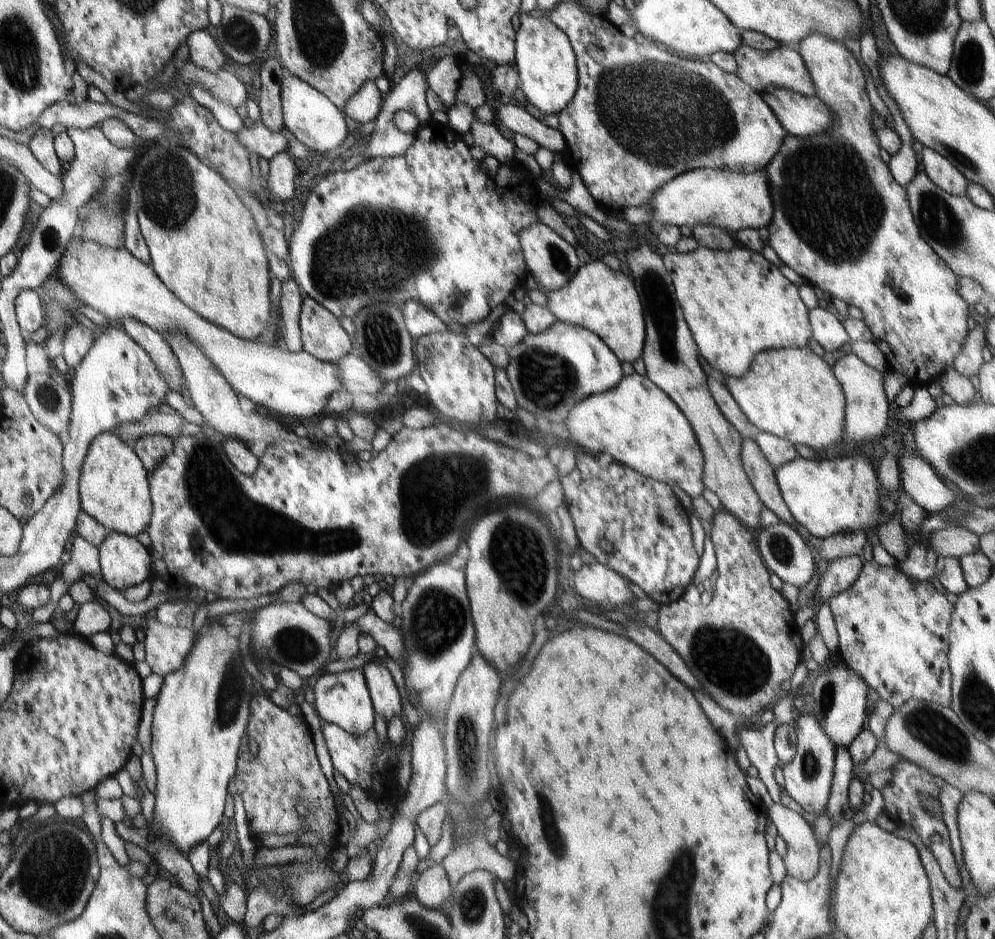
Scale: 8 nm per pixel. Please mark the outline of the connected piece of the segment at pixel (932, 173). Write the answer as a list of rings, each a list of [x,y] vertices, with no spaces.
[[[928,147],[922,149],[918,158],[924,165],[924,171],[938,188],[954,196],[966,194],[969,181],[961,172],[958,172],[951,161]]]

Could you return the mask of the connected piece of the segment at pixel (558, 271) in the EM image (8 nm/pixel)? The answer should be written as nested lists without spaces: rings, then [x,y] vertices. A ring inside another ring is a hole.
[[[541,222],[531,224],[520,232],[520,246],[522,246],[529,275],[533,276],[535,281],[540,282],[547,290],[557,291],[568,286],[582,265],[578,262],[574,246]]]

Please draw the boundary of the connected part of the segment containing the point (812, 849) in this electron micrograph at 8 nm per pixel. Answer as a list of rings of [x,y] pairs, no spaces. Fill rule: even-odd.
[[[780,802],[767,808],[767,815],[786,842],[788,852],[783,861],[787,874],[802,881],[812,880],[820,866],[820,845],[813,840],[801,813]]]

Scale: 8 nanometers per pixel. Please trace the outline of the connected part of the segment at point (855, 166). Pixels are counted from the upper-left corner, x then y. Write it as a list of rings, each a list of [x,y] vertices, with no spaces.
[[[822,34],[805,36],[799,42],[796,50],[804,59],[804,64],[808,69],[809,75],[812,77],[812,84],[814,84],[814,90],[816,90],[816,98],[820,98],[820,100],[828,106],[828,110],[830,110],[830,114],[832,114],[832,118],[834,118],[834,124],[832,124],[832,128],[828,128],[828,132],[820,132],[820,134],[816,134],[816,136],[804,138],[804,144],[802,144],[802,146],[806,146],[806,148],[796,146],[797,137],[786,133],[778,151],[772,156],[770,164],[764,168],[763,171],[768,174],[768,188],[770,188],[770,196],[772,197],[772,204],[774,204],[772,222],[767,226],[769,238],[765,243],[776,252],[778,258],[780,258],[784,265],[786,264],[786,266],[793,268],[794,272],[802,276],[810,285],[831,296],[836,296],[836,298],[840,298],[840,300],[844,300],[848,306],[855,306],[861,311],[862,322],[868,326],[868,330],[872,335],[872,342],[874,342],[884,354],[887,370],[898,372],[898,374],[906,378],[912,386],[928,385],[941,374],[944,374],[948,368],[954,366],[956,354],[960,354],[960,350],[964,348],[962,344],[964,344],[964,340],[966,340],[966,336],[968,336],[967,320],[972,314],[972,309],[968,307],[966,300],[960,298],[960,294],[958,293],[958,278],[956,274],[952,272],[952,268],[948,268],[948,264],[926,244],[923,236],[920,236],[920,229],[916,226],[915,218],[912,216],[906,189],[892,178],[892,173],[888,165],[884,163],[880,157],[880,148],[877,144],[875,132],[873,131],[873,108],[868,99],[868,93],[866,92],[866,76],[864,76],[864,70],[862,70],[860,62],[858,62],[854,54],[846,48],[845,42],[836,42],[827,36],[822,36]]]

